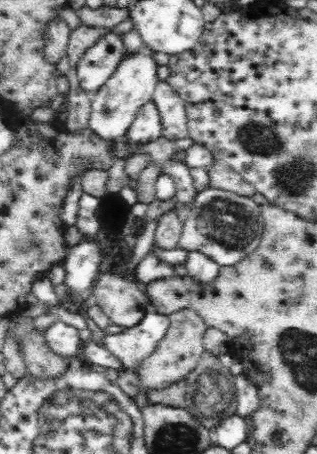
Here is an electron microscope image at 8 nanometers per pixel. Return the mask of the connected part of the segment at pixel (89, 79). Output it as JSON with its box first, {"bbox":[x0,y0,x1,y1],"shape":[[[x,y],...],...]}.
{"bbox":[75,32,122,94],"shape":[[[102,32],[75,62],[80,88],[89,94],[96,92],[116,72],[122,51],[120,36]]]}

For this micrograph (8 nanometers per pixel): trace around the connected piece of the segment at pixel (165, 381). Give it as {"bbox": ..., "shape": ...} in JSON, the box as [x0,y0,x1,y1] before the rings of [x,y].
{"bbox":[133,309,210,410],"shape":[[[185,309],[174,312],[168,315],[167,318],[170,321],[170,326],[166,336],[160,340],[155,352],[146,358],[140,370],[136,372],[140,382],[140,390],[133,399],[140,410],[148,404],[146,392],[164,390],[170,384],[185,380],[187,375],[195,370],[198,361],[205,352],[203,338],[210,327],[204,323],[204,320],[194,310]]]}

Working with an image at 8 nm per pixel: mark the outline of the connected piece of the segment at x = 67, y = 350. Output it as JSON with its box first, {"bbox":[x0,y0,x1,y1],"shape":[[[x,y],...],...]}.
{"bbox":[41,322,81,359],"shape":[[[64,322],[50,324],[41,334],[46,347],[56,355],[75,359],[81,350],[79,331]]]}

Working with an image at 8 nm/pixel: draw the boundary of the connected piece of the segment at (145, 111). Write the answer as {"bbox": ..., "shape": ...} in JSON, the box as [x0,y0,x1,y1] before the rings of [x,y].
{"bbox":[125,100,162,143],"shape":[[[150,100],[140,106],[125,138],[132,143],[146,142],[159,137],[161,132],[162,123],[157,105],[153,100]]]}

